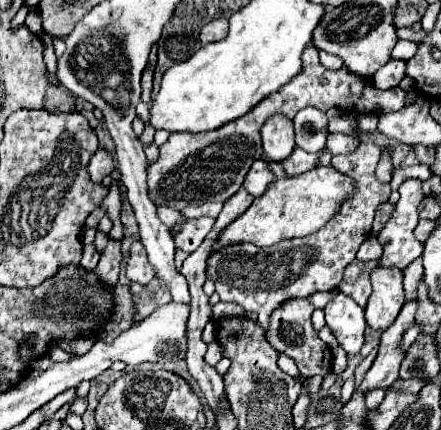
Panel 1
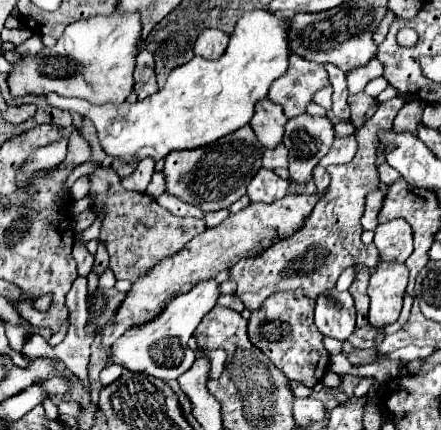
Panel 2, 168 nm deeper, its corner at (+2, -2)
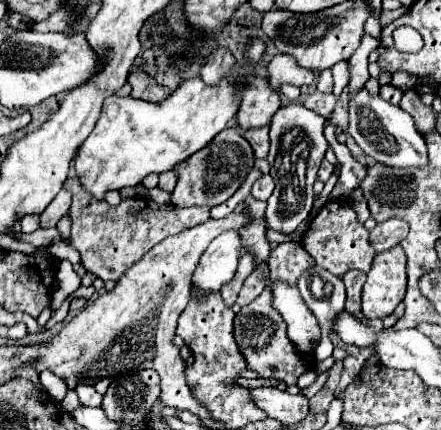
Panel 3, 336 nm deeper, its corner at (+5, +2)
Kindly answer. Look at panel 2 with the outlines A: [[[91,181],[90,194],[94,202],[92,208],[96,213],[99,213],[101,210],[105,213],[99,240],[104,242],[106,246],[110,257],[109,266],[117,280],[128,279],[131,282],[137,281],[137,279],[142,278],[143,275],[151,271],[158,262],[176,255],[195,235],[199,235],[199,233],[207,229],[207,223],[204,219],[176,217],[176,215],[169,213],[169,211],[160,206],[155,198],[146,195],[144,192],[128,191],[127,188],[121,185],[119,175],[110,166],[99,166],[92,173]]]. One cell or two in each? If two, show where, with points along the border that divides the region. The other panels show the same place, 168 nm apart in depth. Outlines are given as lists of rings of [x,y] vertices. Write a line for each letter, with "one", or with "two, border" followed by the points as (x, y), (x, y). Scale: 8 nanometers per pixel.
A: one

